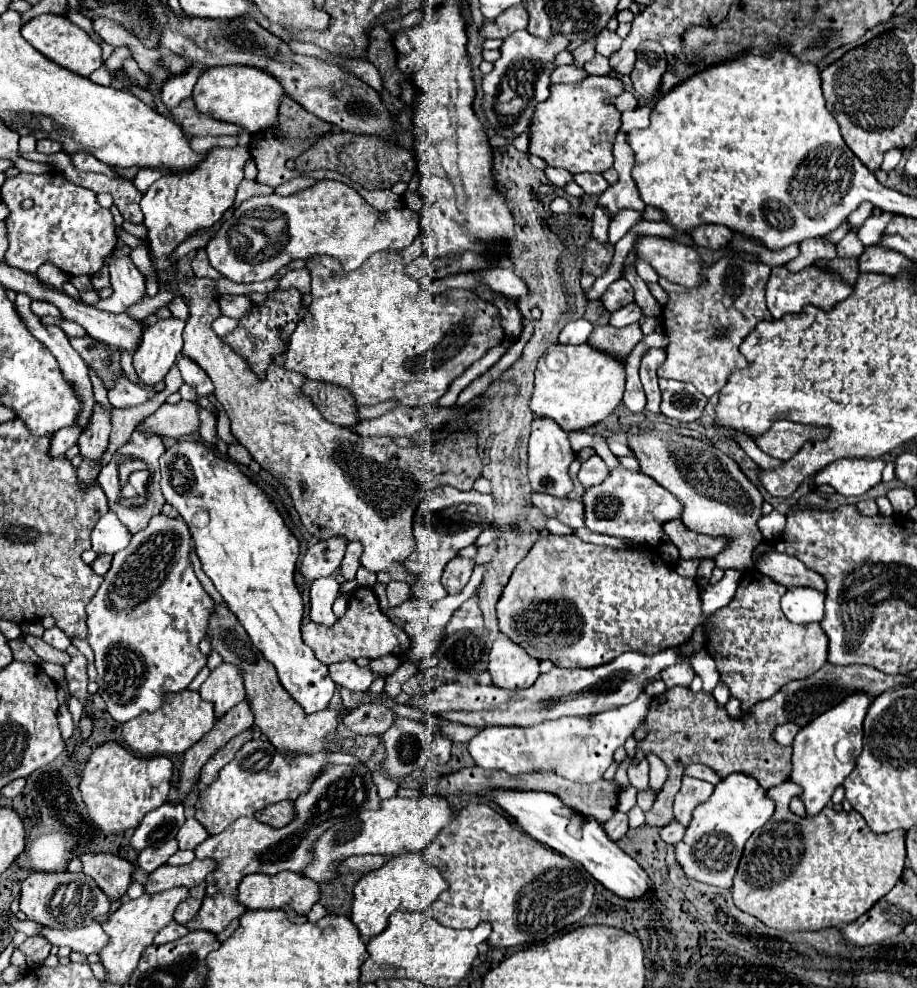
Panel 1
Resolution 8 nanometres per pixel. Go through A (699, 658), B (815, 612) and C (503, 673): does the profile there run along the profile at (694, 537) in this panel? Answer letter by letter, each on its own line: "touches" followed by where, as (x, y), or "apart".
A: apart
B: apart
C: apart

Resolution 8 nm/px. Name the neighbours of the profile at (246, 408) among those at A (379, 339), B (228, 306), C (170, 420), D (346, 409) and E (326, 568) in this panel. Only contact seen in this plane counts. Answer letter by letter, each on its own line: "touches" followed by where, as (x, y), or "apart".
A: touches (294, 370)
B: touches (219, 305)
C: apart
D: touches (320, 409)
E: touches (334, 535)

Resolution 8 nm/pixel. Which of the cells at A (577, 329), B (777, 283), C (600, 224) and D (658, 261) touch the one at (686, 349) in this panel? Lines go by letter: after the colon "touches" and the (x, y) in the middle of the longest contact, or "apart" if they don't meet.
A: apart
B: touches (765, 294)
C: apart
D: touches (681, 284)

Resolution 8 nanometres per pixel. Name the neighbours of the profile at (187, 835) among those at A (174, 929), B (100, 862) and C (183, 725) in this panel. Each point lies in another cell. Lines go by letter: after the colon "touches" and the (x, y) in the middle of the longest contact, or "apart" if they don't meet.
A: apart
B: apart
C: apart

